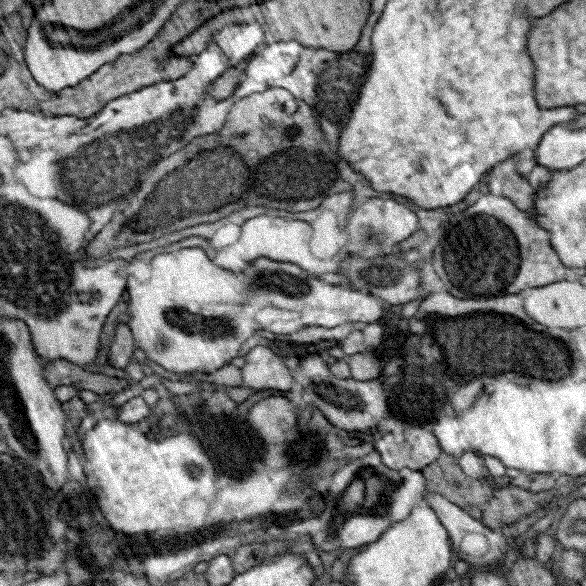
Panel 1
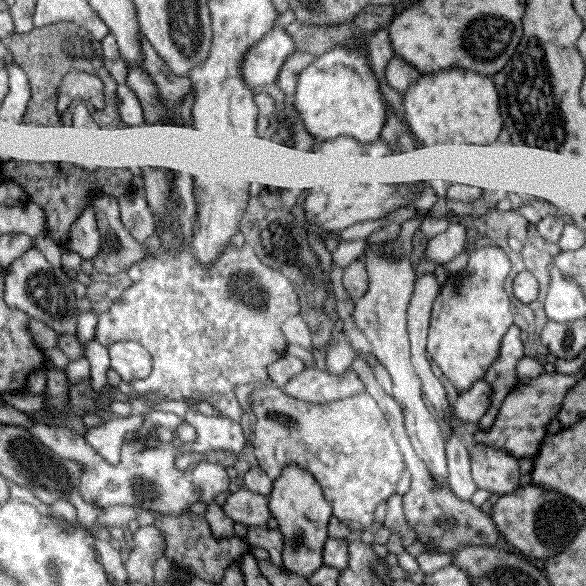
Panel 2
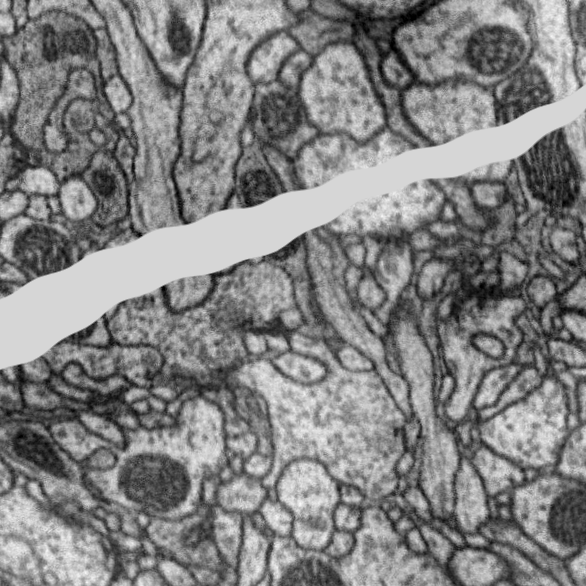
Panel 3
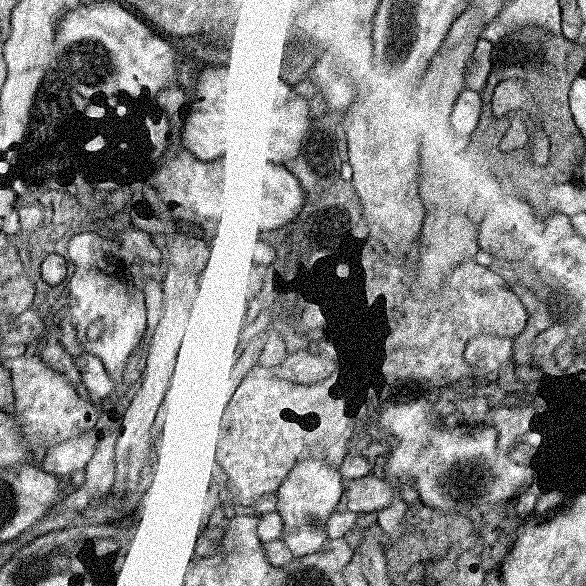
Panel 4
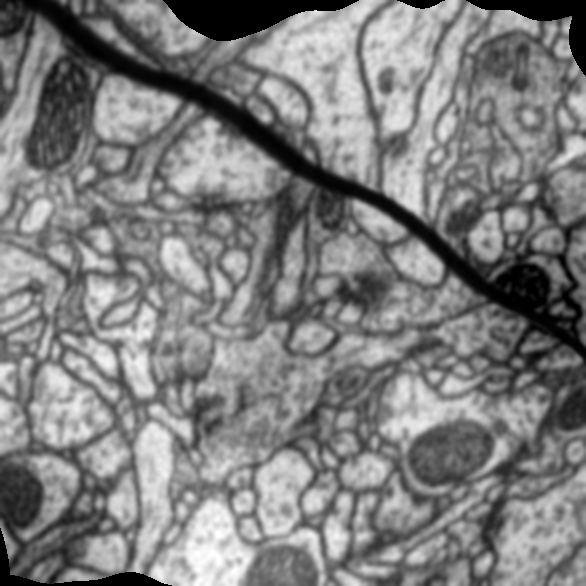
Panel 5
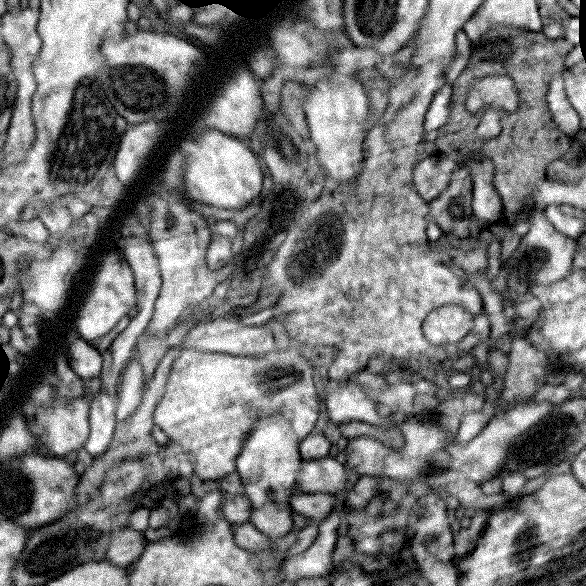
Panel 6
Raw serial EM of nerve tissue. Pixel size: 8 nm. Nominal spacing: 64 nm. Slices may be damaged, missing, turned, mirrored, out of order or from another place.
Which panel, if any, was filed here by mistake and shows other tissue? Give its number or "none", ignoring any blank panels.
1

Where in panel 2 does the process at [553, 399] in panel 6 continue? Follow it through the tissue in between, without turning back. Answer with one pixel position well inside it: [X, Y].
[2, 414]

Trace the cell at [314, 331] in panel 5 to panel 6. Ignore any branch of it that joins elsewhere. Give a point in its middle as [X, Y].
[231, 337]

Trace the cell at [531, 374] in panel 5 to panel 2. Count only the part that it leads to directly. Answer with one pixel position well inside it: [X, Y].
[104, 439]

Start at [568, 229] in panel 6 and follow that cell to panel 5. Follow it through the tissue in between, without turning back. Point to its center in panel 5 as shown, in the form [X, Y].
[547, 241]

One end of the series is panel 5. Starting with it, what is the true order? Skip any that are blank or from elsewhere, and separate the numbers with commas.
5, 3, 4, 2, 6

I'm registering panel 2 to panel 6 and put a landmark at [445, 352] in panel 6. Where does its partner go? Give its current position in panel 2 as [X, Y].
[131, 382]

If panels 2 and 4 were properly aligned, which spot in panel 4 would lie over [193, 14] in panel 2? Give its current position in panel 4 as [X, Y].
[393, 13]

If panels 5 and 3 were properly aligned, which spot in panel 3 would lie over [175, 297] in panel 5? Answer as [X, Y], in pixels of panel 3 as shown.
[426, 328]

